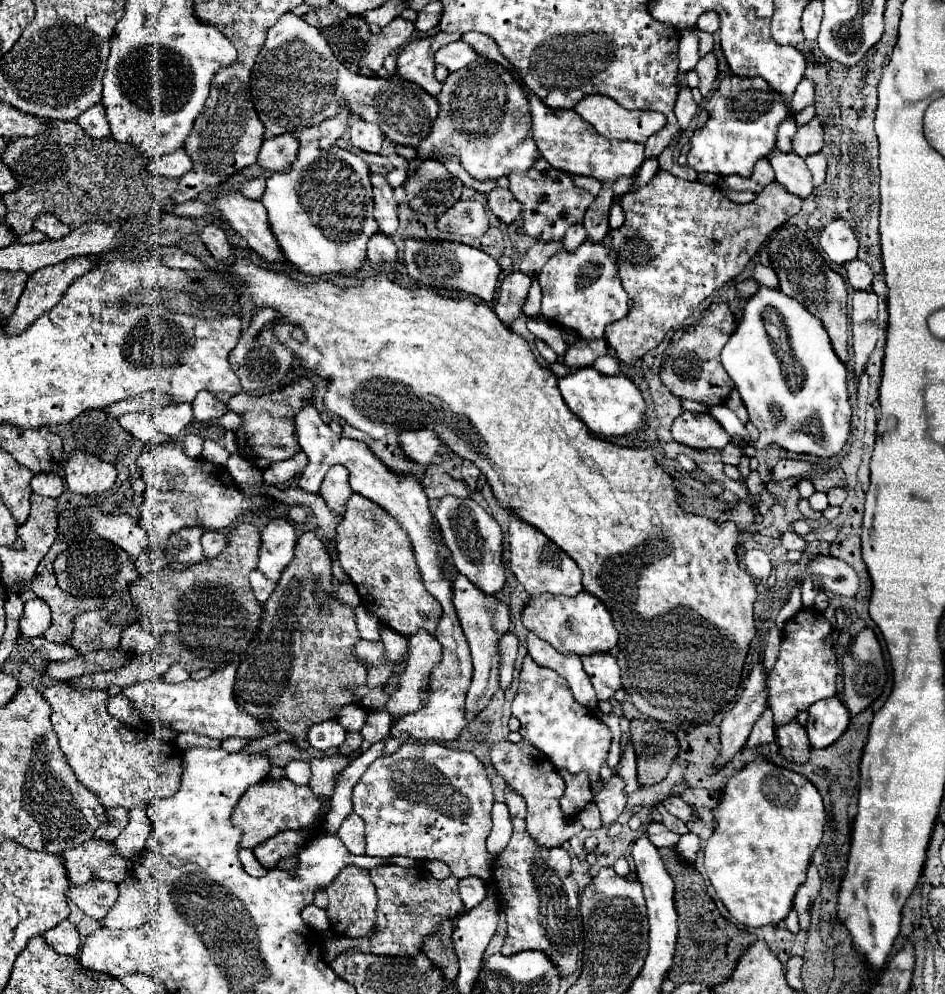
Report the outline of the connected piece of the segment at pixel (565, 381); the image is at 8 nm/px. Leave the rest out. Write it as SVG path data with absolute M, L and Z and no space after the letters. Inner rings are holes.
M579 368L559 378L559 390L565 404L575 416L579 416L593 434L599 436L623 436L639 432L645 424L645 400L639 388L623 374L605 376L595 368Z

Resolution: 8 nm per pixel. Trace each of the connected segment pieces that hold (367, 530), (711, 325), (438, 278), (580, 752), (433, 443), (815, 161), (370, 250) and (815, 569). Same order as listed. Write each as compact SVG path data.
M353 494L337 526L337 552L339 564L361 596L361 604L373 612L383 626L389 626L401 636L411 636L417 630L435 634L443 612L441 604L425 590L411 540L391 514L375 502Z
M713 304L711 312L699 318L691 328L677 330L667 346L663 366L659 372L661 382L669 388L669 392L681 400L695 400L705 406L723 404L729 392L735 388L721 364L721 350L733 332L735 316L727 304Z
M407 238L403 250L405 268L411 278L431 286L431 288L453 288L453 290L467 290L479 296L485 302L491 302L499 284L501 268L495 258L489 254L461 244L453 240L433 240L433 238Z
M527 656L519 678L521 688L513 700L513 716L521 722L521 736L533 742L555 764L555 768L567 768L571 774L585 770L589 772L591 782L597 782L599 768L607 760L611 746L609 728L573 698L567 680L555 670L541 668Z
M431 430L399 432L401 454L415 464L431 464L439 456L439 444L441 440Z
M821 152L809 154L809 156L805 158L805 164L807 164L807 168L809 168L811 174L813 174L815 186L823 184L823 182L825 182L825 172L827 172L827 160L825 160L825 156L823 156Z
M375 234L371 240L369 240L369 246L367 246L367 258L369 262L373 264L379 264L379 262L395 262L397 260L397 246L393 244L393 240L385 234Z
M815 556L809 562L809 572L821 586L839 596L855 596L859 592L859 578L855 570L833 556Z

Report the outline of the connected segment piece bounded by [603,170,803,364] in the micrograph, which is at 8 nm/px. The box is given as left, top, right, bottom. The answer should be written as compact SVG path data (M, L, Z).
M659 170L643 188L619 196L617 200L621 202L625 222L619 230L611 230L607 234L603 244L611 246L611 250L619 254L619 276L623 278L623 288L629 298L635 302L623 320L609 324L605 330L607 344L615 350L621 364L635 364L647 352L657 348L665 334L689 318L709 294L739 276L771 232L785 224L791 216L799 214L803 204L801 198L787 192L779 182L765 186L751 204L735 204L721 192L719 186L709 186L699 180L681 180L665 170Z

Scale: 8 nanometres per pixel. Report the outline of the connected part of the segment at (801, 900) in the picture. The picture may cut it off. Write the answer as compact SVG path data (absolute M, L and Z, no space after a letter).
M809 866L809 872L807 872L807 880L803 882L803 886L797 890L797 896L795 896L795 910L799 914L799 924L801 924L801 930L809 930L809 908L813 904L813 900L817 898L819 894L819 888L821 888L821 880L819 880L819 872Z

